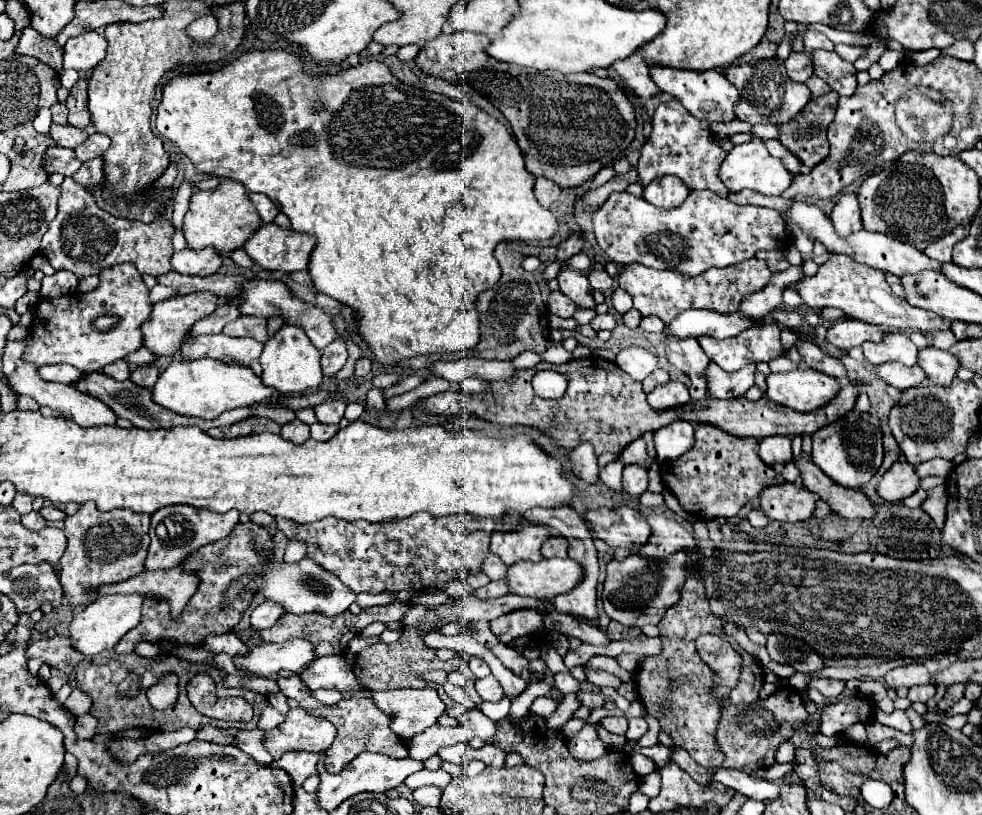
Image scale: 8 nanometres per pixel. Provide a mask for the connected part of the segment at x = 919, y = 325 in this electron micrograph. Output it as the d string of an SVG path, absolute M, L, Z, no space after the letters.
M832 254L828 258L828 262L820 264L818 272L814 276L808 276L800 282L790 284L790 288L794 288L800 296L802 302L810 308L840 308L844 312L844 318L852 318L852 320L864 320L868 324L878 324L878 326L890 326L896 330L906 330L906 328L914 328L914 330L946 330L948 324L942 322L940 316L922 310L922 308L914 308L910 304L906 304L906 300L900 300L898 296L892 294L890 286L886 280L882 280L882 272L878 272L876 268L870 268L866 264L858 264L856 260L850 260L850 256L844 254Z

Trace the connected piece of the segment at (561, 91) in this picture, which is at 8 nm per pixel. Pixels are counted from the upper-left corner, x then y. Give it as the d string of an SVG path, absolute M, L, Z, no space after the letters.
M450 32L440 34L420 48L416 56L418 68L434 78L442 78L452 84L468 84L484 98L488 98L510 122L516 142L526 158L526 170L534 176L544 176L556 182L560 188L576 188L590 180L600 168L612 164L618 154L624 154L634 140L634 108L624 96L620 86L612 78L600 78L594 74L560 74L560 72L538 72L518 68L514 64L504 64L490 58L484 50L490 40L482 34L470 32Z

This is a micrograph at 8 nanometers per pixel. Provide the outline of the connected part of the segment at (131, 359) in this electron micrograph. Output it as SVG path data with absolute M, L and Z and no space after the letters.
M142 346L137 351L127 356L128 362L136 365L146 365L154 363L157 360L157 356L150 352L146 347Z

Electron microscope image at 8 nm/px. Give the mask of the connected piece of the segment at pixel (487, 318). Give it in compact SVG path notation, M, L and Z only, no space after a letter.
M506 244L496 246L496 260L502 266L502 278L494 288L488 288L478 296L478 312L480 312L480 344L468 352L458 354L432 354L418 356L410 360L402 360L398 366L402 368L430 368L436 360L456 360L456 358L484 358L484 360L512 360L524 350L532 350L542 354L548 348L550 326L548 326L548 310L542 300L542 292L538 282L530 272L522 268L522 254L510 250Z

